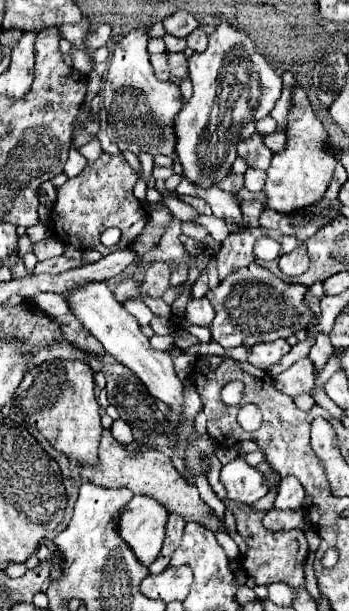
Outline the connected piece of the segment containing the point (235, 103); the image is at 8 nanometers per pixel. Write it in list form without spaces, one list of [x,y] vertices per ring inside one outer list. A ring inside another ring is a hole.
[[[225,20],[219,22],[215,32],[209,36],[207,50],[189,58],[189,76],[193,82],[193,96],[175,118],[177,160],[183,164],[185,176],[189,180],[193,180],[197,186],[207,188],[229,174],[233,160],[237,158],[239,142],[251,138],[255,134],[255,122],[269,116],[281,96],[283,84],[281,76],[273,70],[273,66],[269,66],[267,60],[257,54],[253,40]]]

